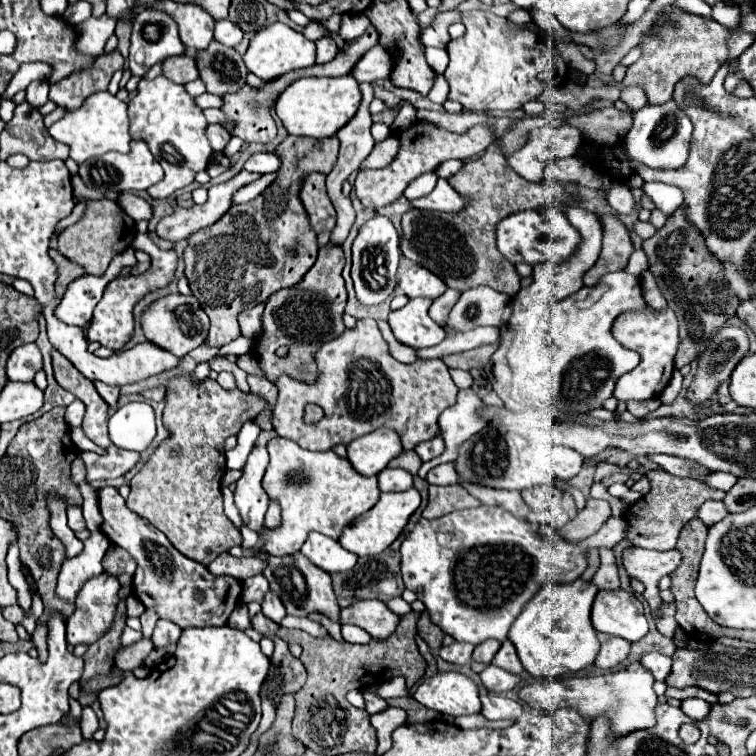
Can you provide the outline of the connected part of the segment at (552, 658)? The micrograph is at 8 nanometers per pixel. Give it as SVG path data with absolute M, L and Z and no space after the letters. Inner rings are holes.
M579 578L571 584L543 586L523 608L507 638L515 644L519 660L531 676L557 678L567 672L583 670L595 662L599 640L589 618L595 594L597 586Z

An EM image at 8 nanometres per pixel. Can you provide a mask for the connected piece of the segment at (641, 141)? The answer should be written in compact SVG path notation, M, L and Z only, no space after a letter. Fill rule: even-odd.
M673 100L661 106L645 106L633 114L633 126L623 138L623 146L627 150L627 158L645 164L649 168L673 170L681 168L689 158L689 142L691 142L691 120L677 108Z

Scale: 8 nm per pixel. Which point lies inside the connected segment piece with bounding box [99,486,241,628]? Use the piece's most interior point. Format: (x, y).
(164, 581)

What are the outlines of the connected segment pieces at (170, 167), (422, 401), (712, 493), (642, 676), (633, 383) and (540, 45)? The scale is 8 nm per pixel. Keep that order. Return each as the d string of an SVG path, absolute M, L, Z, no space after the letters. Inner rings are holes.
M157 76L155 80L143 78L139 82L137 96L129 102L129 122L131 138L143 140L165 170L165 178L147 190L153 200L167 198L175 190L185 188L193 182L197 172L207 168L207 160L213 152L205 136L207 120L193 96L189 96L181 84L169 82L165 76Z
M373 318L357 320L357 326L347 328L341 334L341 338L323 342L323 346L319 346L319 350L315 354L315 362L319 366L319 378L313 384L301 382L293 376L287 376L287 374L281 374L277 378L275 386L279 390L279 396L277 396L277 402L271 410L273 430L279 436L293 440L307 450L331 450L337 444L347 446L351 440L355 440L363 434L369 434L377 428L393 428L401 436L403 448L413 450L419 442L431 440L437 434L437 418L439 418L441 410L449 408L455 402L457 392L459 392L459 388L451 380L449 370L443 364L443 360L439 360L439 358L415 360L413 364L403 364L403 362L395 360L389 354L389 346L383 340L383 336L377 328L377 322ZM307 402L319 404L325 410L323 420L313 426L307 426L303 422L303 408Z
M651 470L645 476L651 482L649 494L643 496L633 506L629 506L625 512L625 522L629 526L625 540L629 540L633 546L639 546L639 548L653 548L653 550L675 548L681 528L691 518L697 516L697 510L703 506L703 502L725 498L723 490L715 490L699 480L693 480L693 478L679 478L669 472L657 472L657 470Z
M641 662L629 664L625 670L605 676L587 676L587 678L565 678L565 680L539 680L527 684L519 690L523 702L531 708L543 712L555 712L559 708L577 708L581 716L593 720L599 714L611 718L613 734L627 734L631 730L651 728L655 724L653 708L657 706L657 694L653 692L653 676L641 666Z
M645 306L641 310L631 310L621 314L613 324L613 336L625 346L635 350L641 356L641 362L635 370L623 374L615 386L615 398L629 402L629 400L649 400L659 398L663 388L669 384L671 374L675 370L673 358L677 354L679 346L679 322L677 314L673 314L671 308L655 310L651 306Z
M487 10L463 12L461 22L467 32L463 38L447 44L449 66L443 76L451 88L449 98L461 102L465 110L517 110L529 100L539 100L543 90L553 82L557 86L565 80L569 68L549 44L539 40L535 32L519 30L507 36L503 32L505 20Z

